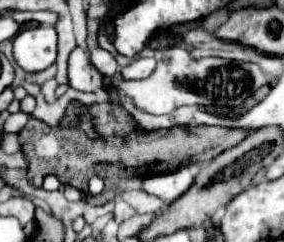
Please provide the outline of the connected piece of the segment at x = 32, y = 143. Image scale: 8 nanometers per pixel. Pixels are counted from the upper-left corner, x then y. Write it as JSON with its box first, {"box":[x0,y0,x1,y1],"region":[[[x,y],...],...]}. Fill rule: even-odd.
{"box":[19,104,249,198],"region":[[[95,104],[95,132],[99,138],[89,138],[79,128],[51,128],[45,122],[29,118],[27,126],[19,132],[21,150],[29,162],[29,182],[41,186],[47,174],[55,174],[63,184],[75,186],[87,192],[91,176],[99,176],[105,182],[103,196],[113,198],[125,182],[125,170],[141,164],[175,162],[175,168],[189,160],[205,160],[221,154],[223,150],[239,144],[249,132],[247,130],[219,130],[219,128],[171,128],[171,130],[137,130],[135,120],[123,106]],[[51,134],[55,138],[51,138]]]}

